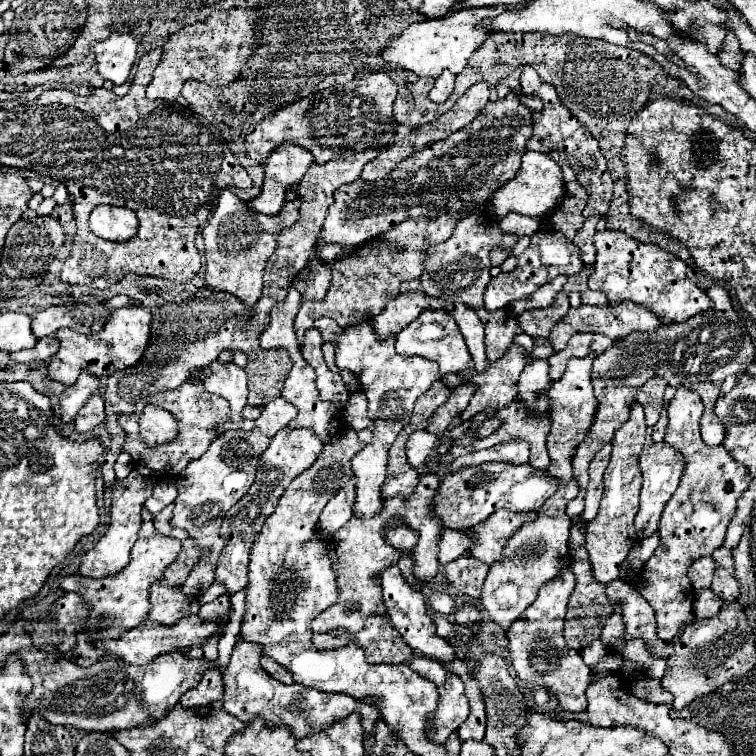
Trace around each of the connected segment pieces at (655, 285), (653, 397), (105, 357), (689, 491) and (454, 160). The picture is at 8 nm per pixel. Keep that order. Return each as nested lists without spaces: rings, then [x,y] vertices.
[[[620,230],[598,232],[594,236],[594,246],[596,264],[592,276],[588,278],[588,288],[602,290],[610,304],[632,300],[656,310],[656,314],[660,314],[660,318],[666,322],[684,322],[690,316],[712,308],[712,298],[692,280],[688,280],[688,266],[676,254],[666,252],[656,244],[638,242]]]
[[[650,378],[644,386],[638,388],[636,402],[642,404],[642,408],[646,412],[646,424],[648,426],[654,426],[658,422],[658,416],[660,416],[660,410],[662,410],[664,388],[666,388],[664,378]]]
[[[130,304],[130,306],[110,310],[110,316],[98,334],[78,334],[70,328],[60,328],[56,332],[60,348],[48,362],[48,368],[46,368],[48,378],[58,380],[64,386],[70,386],[76,382],[80,370],[88,370],[96,376],[110,376],[116,370],[136,364],[142,358],[148,344],[150,320],[152,320],[152,314],[146,306]]]
[[[678,386],[676,396],[668,406],[668,430],[666,442],[684,454],[686,466],[680,478],[678,490],[668,500],[660,518],[660,546],[648,558],[640,572],[638,592],[656,612],[658,638],[668,642],[674,638],[684,622],[692,620],[694,590],[688,580],[690,564],[700,556],[710,556],[722,546],[728,522],[736,514],[738,498],[752,484],[752,476],[746,466],[736,462],[724,446],[706,446],[700,438],[700,418],[704,404],[700,396]]]
[[[514,92],[508,94],[508,96],[502,98],[502,100],[488,102],[486,108],[484,108],[484,110],[482,110],[482,112],[480,112],[480,114],[478,114],[468,126],[464,126],[464,128],[452,132],[448,138],[438,140],[438,142],[432,142],[432,144],[428,144],[426,148],[418,150],[416,154],[408,156],[406,160],[402,160],[402,162],[398,164],[396,170],[392,170],[392,174],[390,174],[388,178],[384,178],[384,180],[380,180],[380,182],[356,180],[356,182],[352,182],[352,184],[344,184],[344,186],[340,186],[340,188],[334,192],[334,204],[328,208],[328,214],[326,214],[324,226],[322,226],[322,230],[320,230],[320,240],[322,240],[322,242],[328,242],[328,244],[340,244],[344,250],[346,250],[346,248],[356,248],[356,246],[360,246],[362,242],[366,242],[366,240],[370,240],[370,238],[374,238],[374,236],[384,234],[386,230],[390,230],[392,226],[396,226],[396,224],[400,224],[400,222],[404,222],[404,220],[408,220],[408,218],[416,218],[416,216],[436,218],[436,216],[440,216],[440,214],[444,214],[444,212],[448,212],[448,210],[464,210],[470,202],[484,204],[486,200],[492,198],[492,192],[494,192],[494,190],[498,190],[500,186],[504,186],[504,182],[508,182],[508,180],[512,180],[512,178],[516,176],[516,172],[518,172],[518,168],[520,168],[520,156],[522,156],[522,152],[524,152],[524,144],[526,144],[528,138],[532,136],[532,124],[530,124],[530,122],[532,122],[532,110],[526,108],[526,106],[522,104],[520,96],[514,94]]]

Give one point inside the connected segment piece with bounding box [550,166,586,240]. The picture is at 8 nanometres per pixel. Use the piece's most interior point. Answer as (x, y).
(567, 217)

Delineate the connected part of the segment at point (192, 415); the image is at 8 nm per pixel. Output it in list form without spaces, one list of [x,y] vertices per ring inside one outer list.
[[[188,380],[184,382],[182,386],[170,390],[170,392],[158,392],[154,396],[148,396],[144,400],[140,400],[136,404],[138,410],[142,410],[146,404],[156,404],[156,406],[164,406],[166,410],[170,410],[178,422],[180,422],[180,434],[176,438],[176,442],[170,442],[170,444],[164,444],[164,446],[156,446],[156,448],[148,448],[144,446],[144,442],[136,436],[136,418],[138,418],[138,412],[134,414],[120,414],[118,416],[118,424],[126,430],[126,444],[124,444],[124,452],[128,452],[132,456],[132,460],[136,464],[146,464],[148,468],[152,470],[160,470],[160,474],[168,474],[168,476],[176,476],[184,470],[184,466],[204,454],[208,450],[208,446],[212,444],[212,440],[220,434],[218,432],[218,424],[222,422],[230,422],[230,406],[228,402],[224,402],[224,398],[218,398],[214,394],[208,394],[202,386],[202,382],[196,382],[196,380]]]

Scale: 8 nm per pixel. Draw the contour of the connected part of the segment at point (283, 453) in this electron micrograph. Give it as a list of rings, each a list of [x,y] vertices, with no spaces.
[[[282,428],[270,442],[270,446],[266,448],[266,452],[260,456],[258,462],[258,472],[256,472],[256,482],[250,486],[248,494],[244,498],[240,498],[240,502],[236,502],[228,514],[224,516],[222,528],[220,528],[220,536],[226,540],[226,546],[218,558],[216,564],[216,580],[224,584],[224,588],[232,594],[242,590],[248,584],[248,554],[252,548],[252,542],[256,540],[256,534],[260,534],[266,518],[272,514],[272,510],[276,508],[282,492],[288,488],[288,484],[302,474],[304,470],[308,470],[318,454],[322,452],[322,442],[316,438],[316,434],[312,434],[312,430],[300,428],[300,430],[292,430],[292,428]]]

